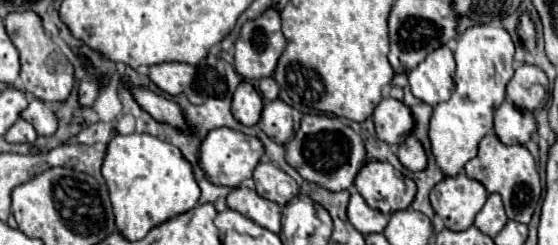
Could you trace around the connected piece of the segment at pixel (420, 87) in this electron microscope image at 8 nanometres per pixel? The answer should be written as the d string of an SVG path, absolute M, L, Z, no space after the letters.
M446 45L432 51L416 69L408 73L414 97L428 105L448 101L454 87L454 69L454 55Z

